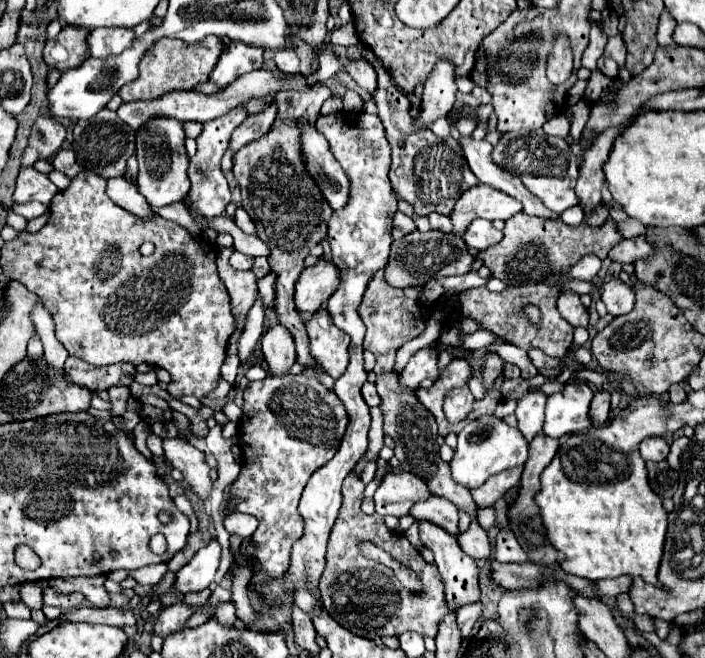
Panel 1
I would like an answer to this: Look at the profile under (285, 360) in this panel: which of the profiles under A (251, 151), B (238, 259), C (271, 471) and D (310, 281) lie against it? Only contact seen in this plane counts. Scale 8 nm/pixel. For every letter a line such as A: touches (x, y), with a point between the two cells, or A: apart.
A: touches (291, 337)
B: apart
C: touches (278, 375)
D: apart

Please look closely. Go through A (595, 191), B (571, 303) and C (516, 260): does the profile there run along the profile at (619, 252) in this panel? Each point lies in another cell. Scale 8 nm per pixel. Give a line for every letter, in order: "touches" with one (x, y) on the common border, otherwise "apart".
A: apart
B: apart
C: touches (613, 246)

